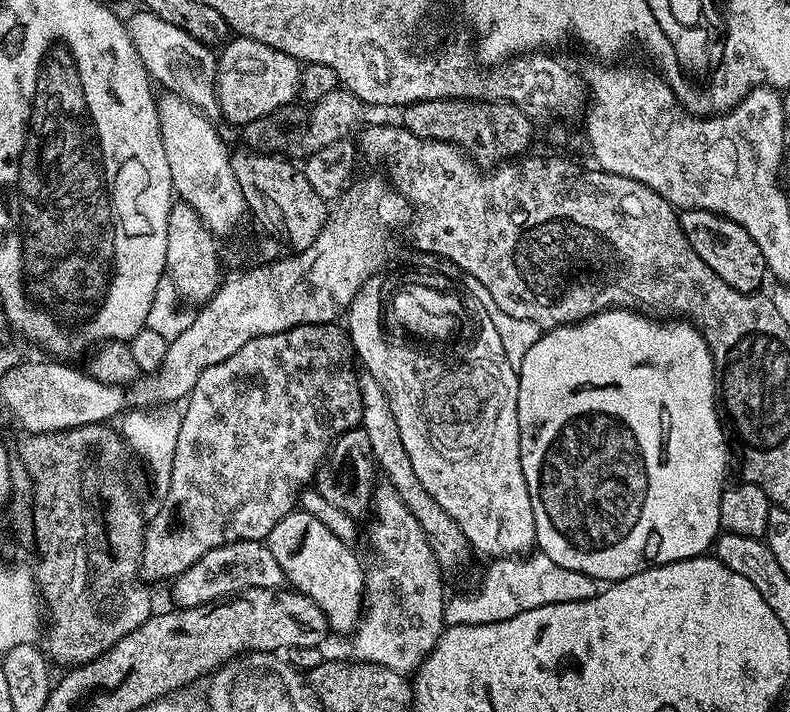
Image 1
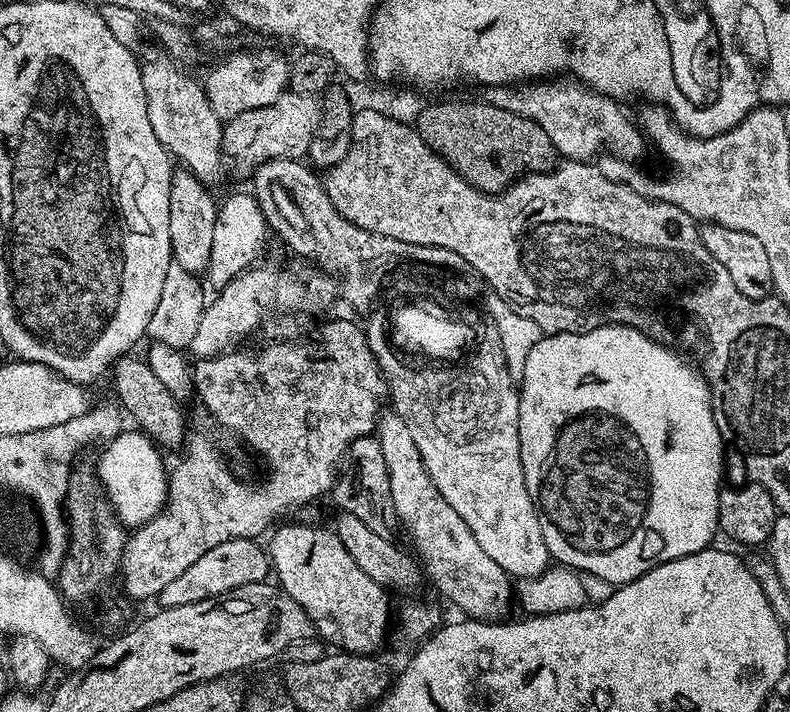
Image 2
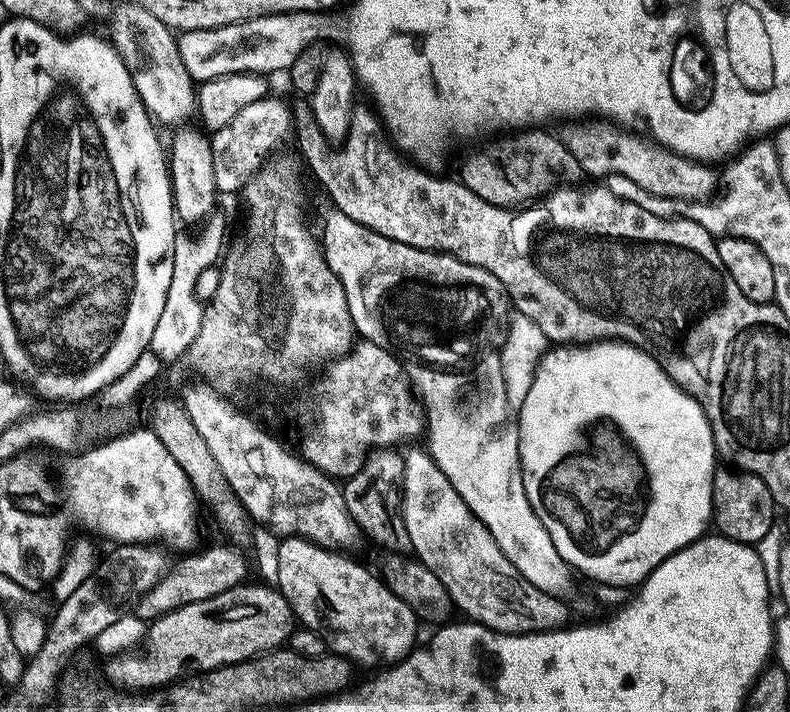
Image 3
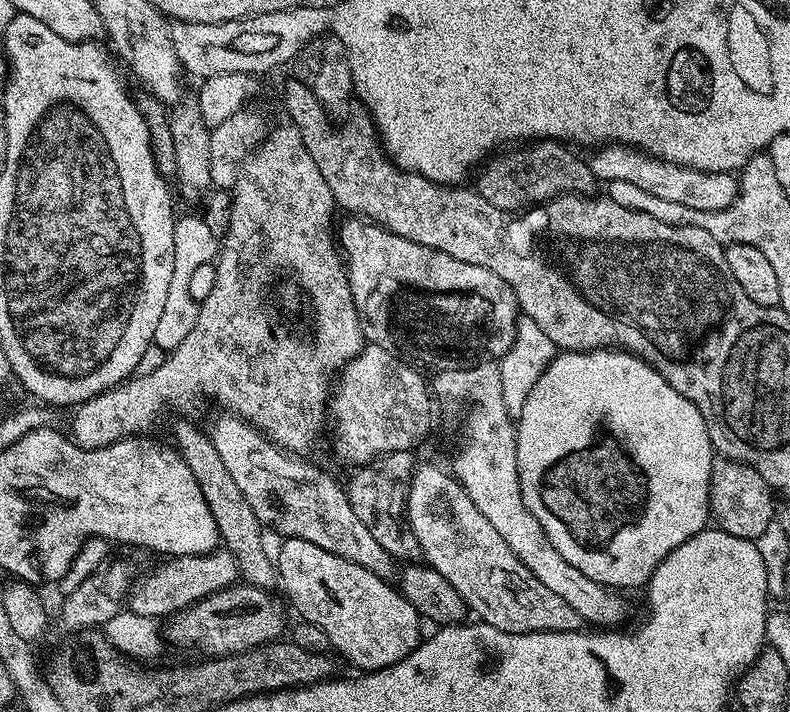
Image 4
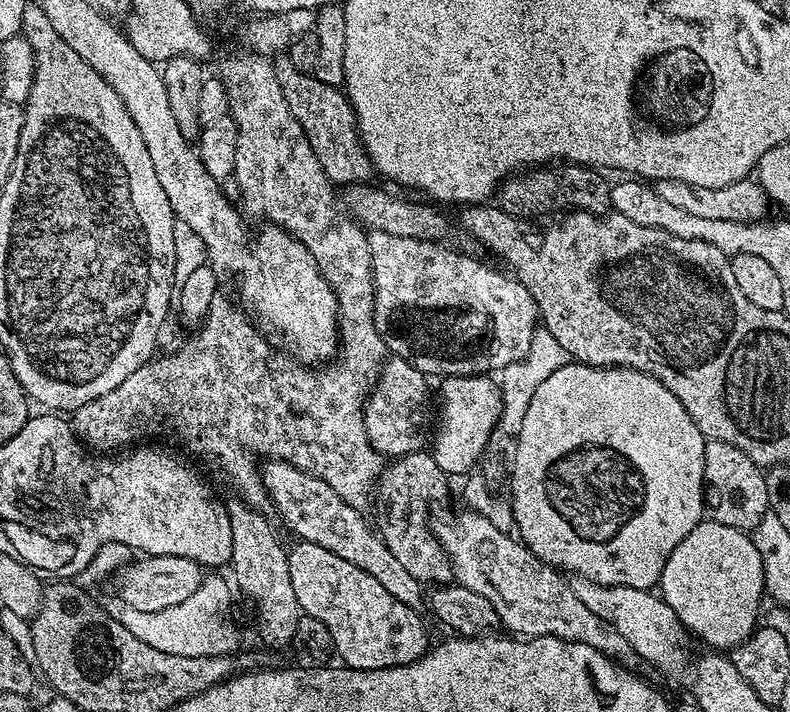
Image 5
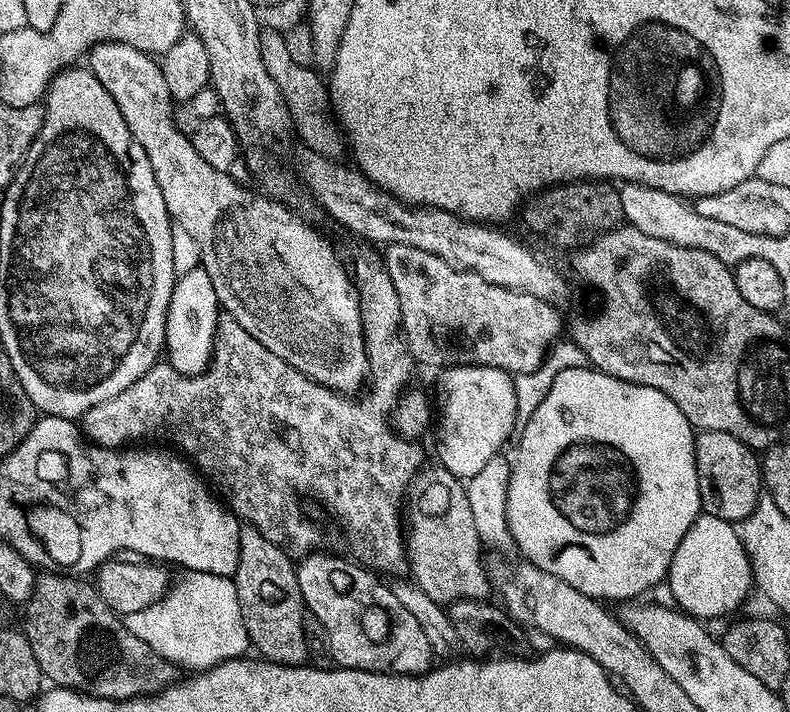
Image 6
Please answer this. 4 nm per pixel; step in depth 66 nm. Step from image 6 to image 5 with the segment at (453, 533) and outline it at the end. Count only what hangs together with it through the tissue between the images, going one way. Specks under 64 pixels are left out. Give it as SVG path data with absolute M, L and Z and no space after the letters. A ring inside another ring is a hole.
M428 450L411 452L405 456L393 459L379 473L378 483L374 488L374 504L376 500L376 520L381 524L378 535L386 542L390 554L398 558L398 562L421 586L443 586L453 579L452 563L448 561L448 555L444 553L444 547L436 539L436 533L428 524L428 500L440 500L448 492L449 477L444 474L435 462L433 453Z

